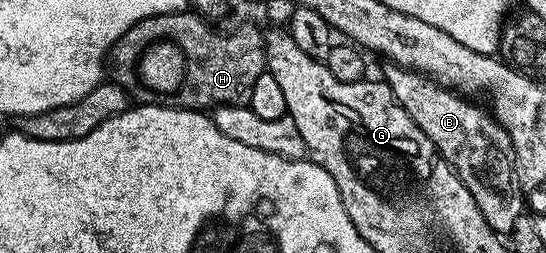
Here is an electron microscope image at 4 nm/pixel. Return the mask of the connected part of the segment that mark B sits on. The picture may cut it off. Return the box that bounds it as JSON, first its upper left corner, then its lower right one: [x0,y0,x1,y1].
[385,65,525,236]

